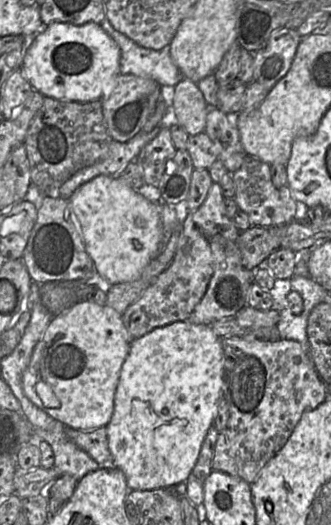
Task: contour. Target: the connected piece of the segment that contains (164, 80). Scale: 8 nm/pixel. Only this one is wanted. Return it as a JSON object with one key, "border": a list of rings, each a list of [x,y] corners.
{"border":[[[106,17],[99,24],[120,48],[121,74],[151,78],[161,86],[171,87],[175,87],[184,78],[170,56],[170,47],[164,47],[161,50],[142,47],[117,31]]]}

